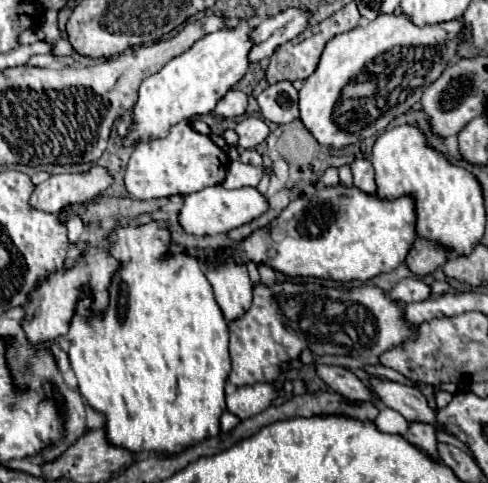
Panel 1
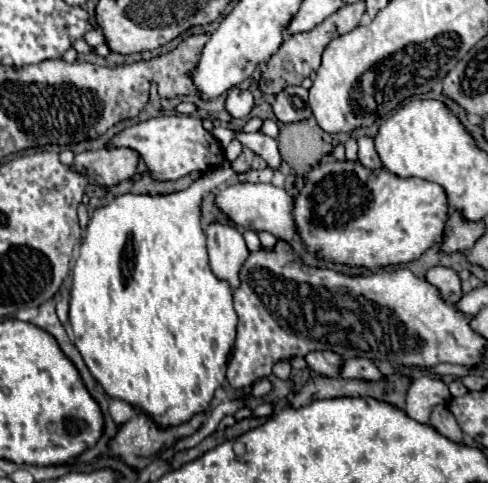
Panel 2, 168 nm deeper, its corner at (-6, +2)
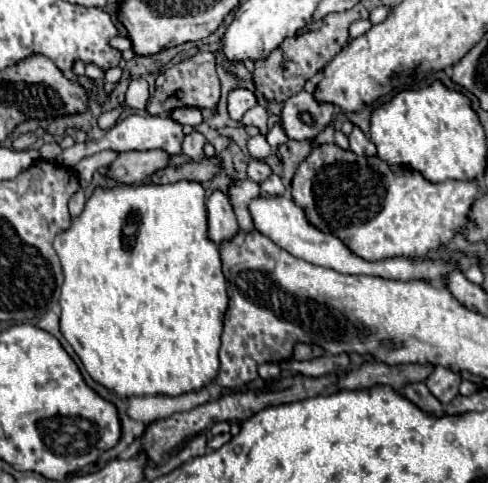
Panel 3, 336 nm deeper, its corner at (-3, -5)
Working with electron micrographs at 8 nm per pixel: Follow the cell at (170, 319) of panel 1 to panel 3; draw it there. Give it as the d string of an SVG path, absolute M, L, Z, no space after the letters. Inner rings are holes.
M177 181L169 185L115 185L115 187L95 187L93 195L87 199L83 211L71 219L69 229L61 231L53 247L61 259L65 283L61 289L61 333L71 343L79 359L83 361L87 373L107 389L115 391L121 397L135 395L181 395L205 387L217 375L219 367L219 347L223 331L223 315L227 311L227 291L225 277L221 271L221 259L217 245L207 237L207 209L205 209L205 191L197 181Z

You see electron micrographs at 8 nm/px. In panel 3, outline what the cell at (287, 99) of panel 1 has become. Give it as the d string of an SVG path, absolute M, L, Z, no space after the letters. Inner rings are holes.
M301 91L283 103L281 125L289 139L309 141L329 127L333 111L331 103L319 103L311 93Z

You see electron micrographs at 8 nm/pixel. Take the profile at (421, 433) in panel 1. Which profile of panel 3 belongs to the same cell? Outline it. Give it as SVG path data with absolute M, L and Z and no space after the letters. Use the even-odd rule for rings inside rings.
M435 367L433 375L429 375L429 379L425 381L429 391L441 401L441 403L449 403L457 393L459 393L459 383L461 383L461 375L451 371L449 367Z

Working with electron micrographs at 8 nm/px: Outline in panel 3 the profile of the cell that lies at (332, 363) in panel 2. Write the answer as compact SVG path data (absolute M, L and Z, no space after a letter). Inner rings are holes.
M297 343L293 351L295 359L313 359L317 355L323 355L323 349L317 345L307 345L307 343Z

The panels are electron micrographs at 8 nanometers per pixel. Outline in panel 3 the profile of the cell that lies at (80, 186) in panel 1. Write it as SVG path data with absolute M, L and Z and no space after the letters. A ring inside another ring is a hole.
M163 149L153 151L125 151L117 157L117 161L109 167L109 175L117 183L143 183L149 181L149 177L163 169L169 163L169 153Z

